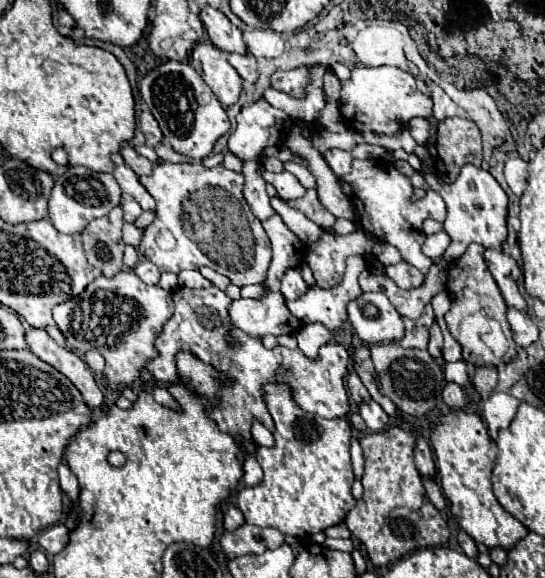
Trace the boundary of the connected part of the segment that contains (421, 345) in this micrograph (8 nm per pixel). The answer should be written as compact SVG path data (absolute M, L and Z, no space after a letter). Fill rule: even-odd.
M431 305L425 307L423 315L419 319L403 319L405 323L405 335L403 339L399 339L401 347L417 347L417 349L427 349L427 341L429 341L429 327L433 323L435 315Z

